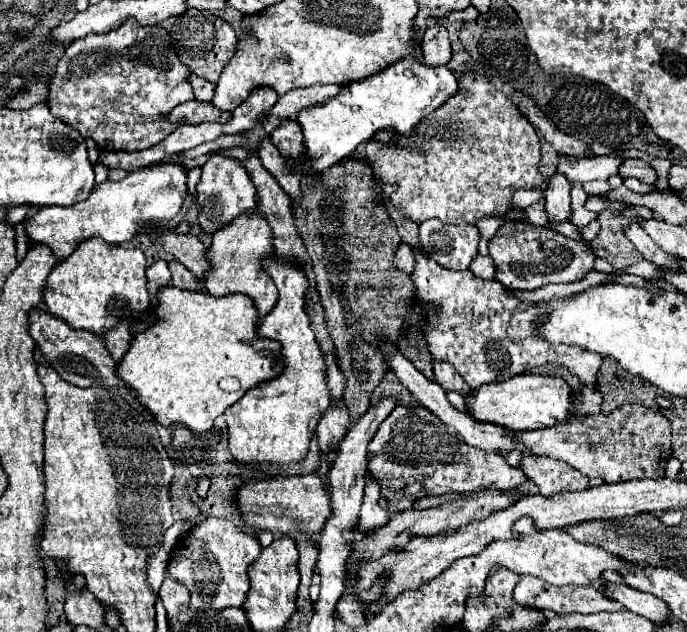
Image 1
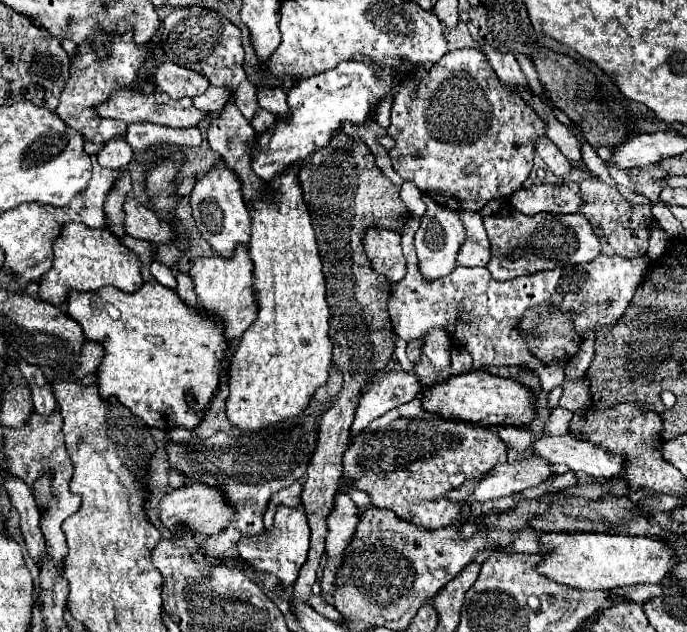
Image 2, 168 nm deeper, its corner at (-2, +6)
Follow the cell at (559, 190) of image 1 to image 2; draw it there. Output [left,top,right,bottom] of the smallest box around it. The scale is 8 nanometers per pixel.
[536,137,570,179]

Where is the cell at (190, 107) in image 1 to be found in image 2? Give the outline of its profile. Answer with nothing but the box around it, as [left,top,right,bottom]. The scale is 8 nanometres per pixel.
[96,91,210,127]

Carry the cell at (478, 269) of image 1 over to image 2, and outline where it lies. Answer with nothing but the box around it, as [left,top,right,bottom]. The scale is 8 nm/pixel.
[458,213,490,267]

